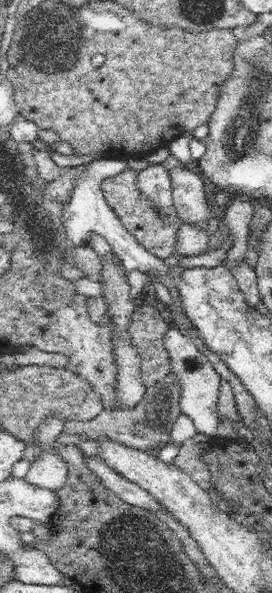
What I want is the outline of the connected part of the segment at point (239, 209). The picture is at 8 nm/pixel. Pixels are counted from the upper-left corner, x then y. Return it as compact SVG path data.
M234 196L230 198L230 202L224 207L224 210L223 222L229 227L233 243L222 264L231 269L245 260L247 238L250 232L248 228L252 224L254 209L249 199L245 199L244 196Z

